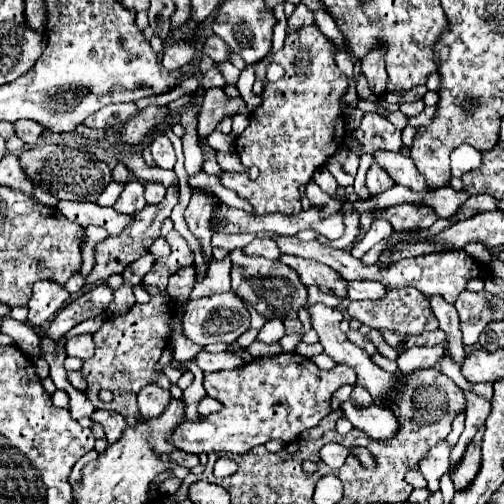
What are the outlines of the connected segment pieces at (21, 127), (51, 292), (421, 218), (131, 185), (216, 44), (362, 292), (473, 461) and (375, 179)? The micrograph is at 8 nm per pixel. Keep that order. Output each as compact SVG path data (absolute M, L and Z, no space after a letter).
M28 119L16 121L14 127L16 127L16 135L26 143L36 143L40 133L44 131L44 127L40 123L34 123L34 121L28 121Z
M38 281L34 287L34 295L28 301L28 307L30 307L28 323L32 327L42 327L58 313L58 309L62 309L62 305L66 303L68 297L70 295L66 293L66 289L62 285Z
M400 203L392 207L380 207L370 211L372 221L386 219L396 231L402 229L428 229L432 223L436 223L440 217L430 205L422 203Z
M136 179L128 181L122 195L118 197L118 201L114 203L114 209L118 213L126 213L126 215L134 215L138 211L142 211L146 207L146 199L144 199L144 185Z
M210 35L206 39L206 43L204 43L202 53L206 53L214 63L220 63L220 61L226 61L228 59L230 49L228 49L228 45L218 35Z
M350 281L348 299L380 299L386 295L386 287L374 281Z
M484 427L478 431L476 439L472 439L472 443L468 445L468 451L464 453L464 459L460 461L460 467L456 471L456 491L460 491L460 487L464 487L464 483L468 483L468 479L472 479L472 475L476 475L476 471L480 469L482 437L484 437Z
M374 163L374 165L368 169L368 175L366 175L366 187L368 187L370 197L376 197L378 193L388 191L390 187L394 187L394 181L388 177L386 171L382 171L382 169Z

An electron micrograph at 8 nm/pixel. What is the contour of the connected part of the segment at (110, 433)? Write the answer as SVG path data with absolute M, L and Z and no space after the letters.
M96 409L92 413L92 421L100 423L104 427L108 443L114 443L116 439L120 439L120 435L122 435L122 431L126 427L126 421L124 421L124 417L120 413L106 411L106 409Z

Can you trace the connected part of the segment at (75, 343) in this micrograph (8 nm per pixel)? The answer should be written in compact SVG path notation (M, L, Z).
M76 335L76 337L70 337L68 343L66 343L66 353L70 357L78 357L82 361L90 359L94 355L92 335Z

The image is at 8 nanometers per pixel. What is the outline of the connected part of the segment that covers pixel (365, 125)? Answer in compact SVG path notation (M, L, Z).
M364 113L360 127L354 131L354 137L362 143L362 153L374 153L378 149L398 151L402 147L400 131L378 113Z

